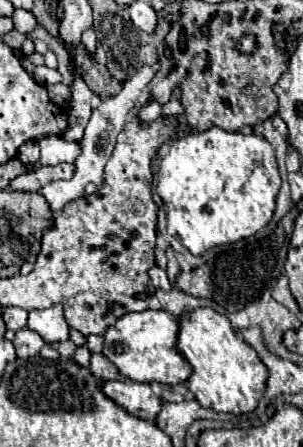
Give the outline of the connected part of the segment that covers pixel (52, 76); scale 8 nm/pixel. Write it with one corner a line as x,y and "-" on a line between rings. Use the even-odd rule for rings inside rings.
23,56
21,62
23,62
23,68
25,68
39,84
43,84
43,86
53,86
53,84
63,82
63,76
61,76
61,72
57,69
47,68
45,65
41,65
37,68
37,66
34,66
27,60
27,56

